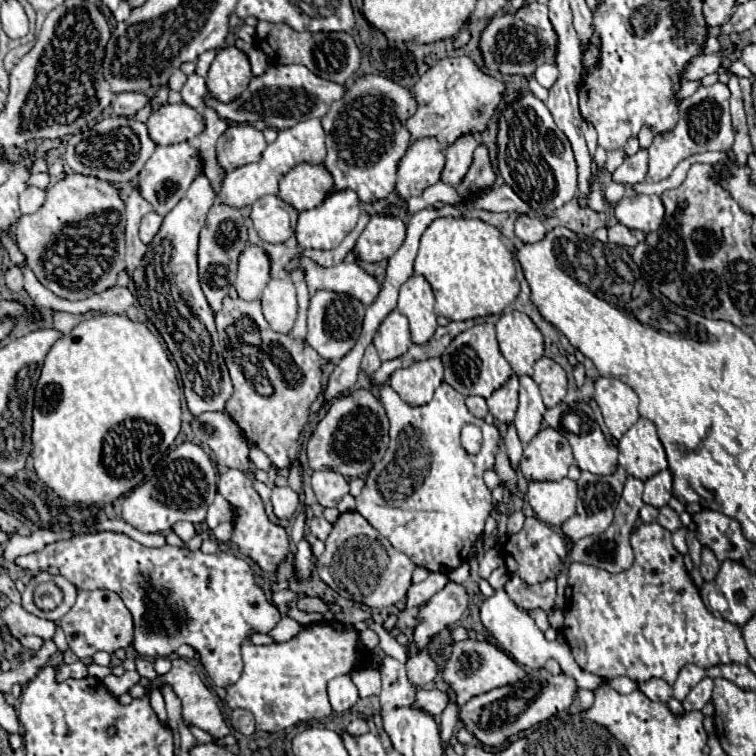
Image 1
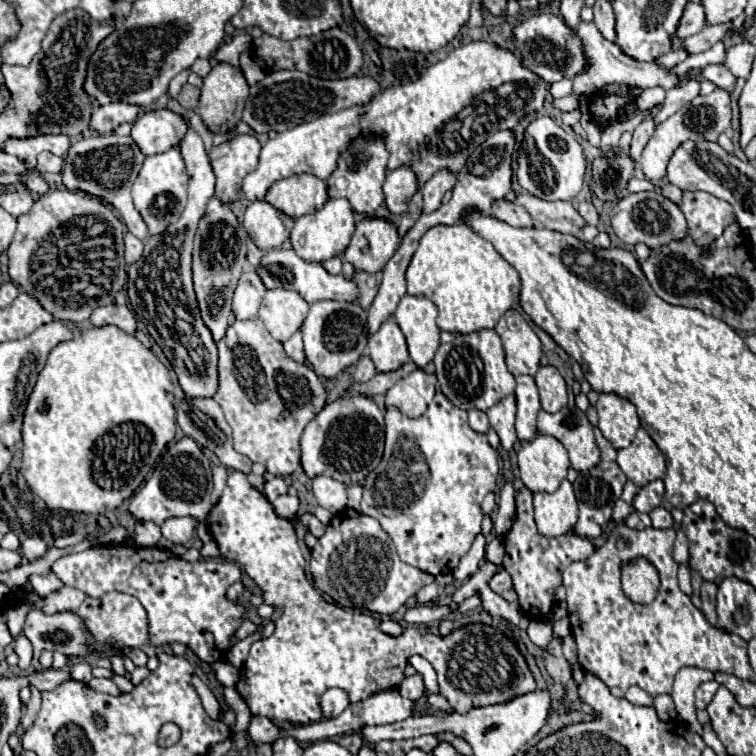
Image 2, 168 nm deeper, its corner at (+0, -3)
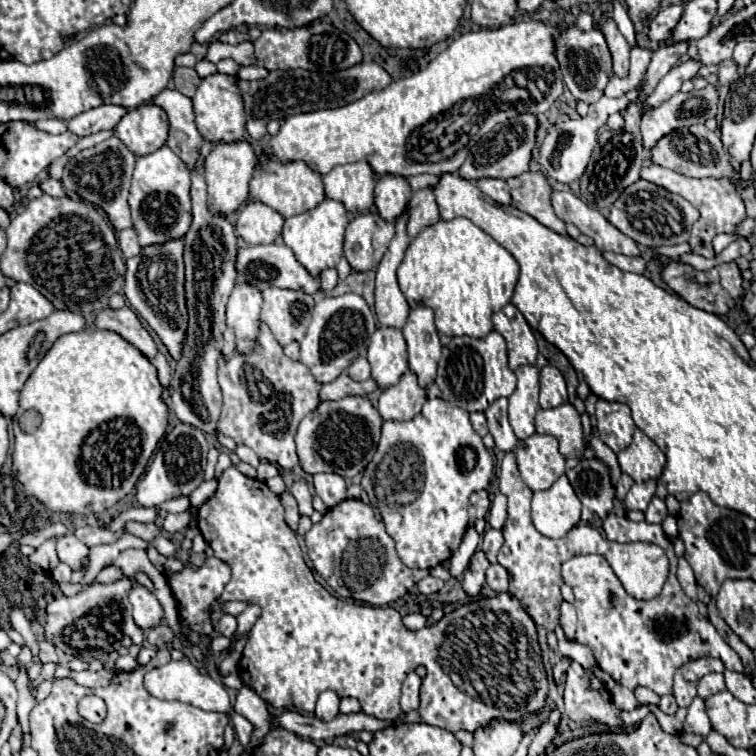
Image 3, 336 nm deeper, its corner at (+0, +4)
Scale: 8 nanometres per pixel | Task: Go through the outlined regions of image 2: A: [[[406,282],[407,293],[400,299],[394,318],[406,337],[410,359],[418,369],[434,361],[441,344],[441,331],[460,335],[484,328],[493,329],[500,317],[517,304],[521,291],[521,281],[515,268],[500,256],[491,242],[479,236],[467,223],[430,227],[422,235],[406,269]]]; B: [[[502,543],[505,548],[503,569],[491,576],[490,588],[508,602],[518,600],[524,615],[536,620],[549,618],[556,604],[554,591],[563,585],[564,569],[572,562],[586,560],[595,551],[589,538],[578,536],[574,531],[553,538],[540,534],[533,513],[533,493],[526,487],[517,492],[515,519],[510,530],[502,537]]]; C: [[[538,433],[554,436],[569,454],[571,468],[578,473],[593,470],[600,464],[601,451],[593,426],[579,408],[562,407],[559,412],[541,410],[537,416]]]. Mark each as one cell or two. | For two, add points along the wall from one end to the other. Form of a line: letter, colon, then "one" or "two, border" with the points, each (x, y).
A: two, border (407, 293), (425, 295), (434, 304), (437, 310), (436, 325), (440, 331)
B: two, border (503, 568), (511, 577), (512, 586), (518, 599)
C: one

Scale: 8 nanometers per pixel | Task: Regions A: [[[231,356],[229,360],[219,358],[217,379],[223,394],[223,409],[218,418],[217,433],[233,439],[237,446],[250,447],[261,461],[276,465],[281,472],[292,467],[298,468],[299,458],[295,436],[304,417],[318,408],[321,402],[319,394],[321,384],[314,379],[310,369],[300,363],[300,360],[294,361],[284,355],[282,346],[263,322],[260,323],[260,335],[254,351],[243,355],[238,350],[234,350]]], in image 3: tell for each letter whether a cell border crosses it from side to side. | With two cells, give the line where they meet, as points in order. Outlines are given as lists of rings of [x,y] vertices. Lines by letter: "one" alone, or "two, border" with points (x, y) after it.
A: one

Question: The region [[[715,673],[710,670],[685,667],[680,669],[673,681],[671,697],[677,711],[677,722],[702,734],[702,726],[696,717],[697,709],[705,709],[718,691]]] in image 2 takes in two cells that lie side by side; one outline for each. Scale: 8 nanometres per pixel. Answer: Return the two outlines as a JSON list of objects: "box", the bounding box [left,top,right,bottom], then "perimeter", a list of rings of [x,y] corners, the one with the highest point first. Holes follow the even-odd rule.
[{"box":[671,667,715,734],"perimeter":[[[685,667],[680,669],[673,681],[671,697],[677,711],[677,722],[683,723],[688,729],[702,734],[702,726],[696,717],[695,690],[698,685],[715,680],[715,673],[710,670]]]},{"box":[695,680,721,709],"perimeter":[[[709,680],[698,685],[698,688],[695,690],[695,707],[696,709],[705,709],[708,707],[708,704],[712,701],[712,697],[718,691],[718,687],[721,684],[718,684],[715,680]]]}]

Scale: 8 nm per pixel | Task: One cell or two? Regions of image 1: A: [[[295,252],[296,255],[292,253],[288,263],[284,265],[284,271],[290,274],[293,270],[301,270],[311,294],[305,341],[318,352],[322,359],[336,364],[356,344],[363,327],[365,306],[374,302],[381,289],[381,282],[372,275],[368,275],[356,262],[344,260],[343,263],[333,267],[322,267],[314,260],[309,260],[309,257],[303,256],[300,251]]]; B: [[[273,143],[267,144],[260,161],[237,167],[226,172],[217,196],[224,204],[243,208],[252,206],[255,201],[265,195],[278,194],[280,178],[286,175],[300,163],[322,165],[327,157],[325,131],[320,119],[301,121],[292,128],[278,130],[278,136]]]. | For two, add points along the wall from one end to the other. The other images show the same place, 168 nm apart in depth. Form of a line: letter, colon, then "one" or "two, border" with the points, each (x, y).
A: two, border (311, 295), (316, 290), (321, 289), (343, 292), (354, 296), (364, 306)
B: one

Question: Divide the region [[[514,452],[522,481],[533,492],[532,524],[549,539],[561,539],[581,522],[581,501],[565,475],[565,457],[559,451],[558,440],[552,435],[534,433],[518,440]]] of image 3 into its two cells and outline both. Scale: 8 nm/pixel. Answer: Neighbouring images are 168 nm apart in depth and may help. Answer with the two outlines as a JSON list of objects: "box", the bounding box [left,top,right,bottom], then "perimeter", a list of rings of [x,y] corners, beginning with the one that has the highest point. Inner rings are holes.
[{"box":[514,433,565,492],"perimeter":[[[534,433],[528,438],[518,440],[514,452],[522,481],[532,492],[550,489],[565,474],[565,457],[559,451],[558,440],[552,435]]]},{"box":[531,474,581,539],"perimeter":[[[565,474],[550,489],[533,492],[531,499],[531,519],[536,530],[549,539],[561,539],[575,525],[581,522],[581,501],[578,499],[576,492],[568,482],[568,477]]]}]

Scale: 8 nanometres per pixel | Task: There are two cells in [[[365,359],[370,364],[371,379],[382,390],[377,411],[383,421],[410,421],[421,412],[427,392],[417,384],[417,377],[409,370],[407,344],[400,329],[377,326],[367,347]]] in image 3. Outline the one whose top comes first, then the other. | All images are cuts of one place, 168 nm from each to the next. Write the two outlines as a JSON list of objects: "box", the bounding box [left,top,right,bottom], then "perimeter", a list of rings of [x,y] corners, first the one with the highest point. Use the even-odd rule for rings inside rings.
[{"box":[365,325,409,390],"perimeter":[[[378,325],[369,341],[365,359],[370,364],[371,379],[376,382],[377,389],[385,390],[396,385],[409,370],[403,332]]]},{"box":[377,370,427,421],"perimeter":[[[408,370],[393,387],[382,390],[377,411],[383,421],[410,421],[421,412],[427,392],[417,384],[417,377]]]}]

